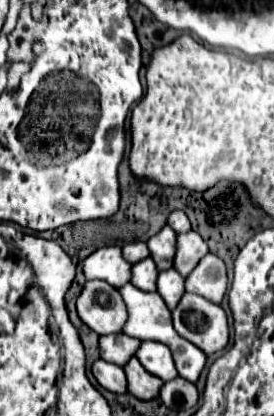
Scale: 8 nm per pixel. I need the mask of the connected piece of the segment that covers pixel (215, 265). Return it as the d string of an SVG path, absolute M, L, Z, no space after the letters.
M206 254L194 272L186 278L186 292L208 298L214 304L220 304L228 286L226 266L216 254Z

